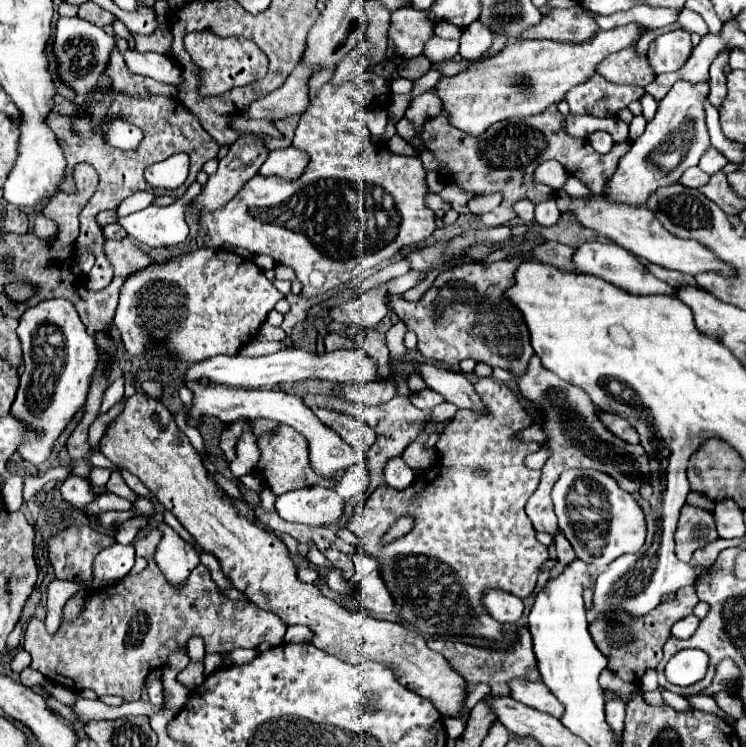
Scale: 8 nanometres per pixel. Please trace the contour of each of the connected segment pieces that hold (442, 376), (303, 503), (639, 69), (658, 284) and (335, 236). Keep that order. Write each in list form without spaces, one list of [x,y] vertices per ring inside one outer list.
[[[420,365],[420,375],[426,381],[428,389],[440,393],[448,403],[458,409],[470,409],[474,413],[486,413],[486,407],[480,401],[480,395],[474,391],[474,385],[466,379],[464,373],[454,373],[438,369],[434,365]]]
[[[304,487],[280,495],[276,499],[276,511],[290,523],[326,527],[340,521],[344,513],[344,499],[334,489]]]
[[[636,41],[630,47],[606,57],[596,67],[596,73],[600,73],[612,83],[626,83],[638,87],[646,87],[656,77],[648,63],[648,57],[636,51]]]
[[[584,243],[576,249],[572,261],[580,273],[598,275],[604,281],[610,281],[610,283],[614,283],[630,293],[636,293],[636,295],[654,295],[654,293],[662,293],[662,295],[670,295],[670,297],[678,295],[674,287],[666,285],[664,281],[658,281],[652,273],[646,273],[646,269],[640,265],[640,261],[616,243]]]
[[[372,71],[342,85],[326,83],[318,91],[316,101],[310,101],[294,131],[292,145],[310,155],[304,173],[296,181],[262,175],[252,177],[226,207],[200,217],[200,235],[206,245],[218,249],[222,243],[232,243],[234,247],[248,249],[252,255],[270,255],[276,263],[296,271],[296,277],[304,285],[300,297],[314,297],[354,281],[392,259],[400,249],[428,239],[434,233],[434,211],[426,207],[430,189],[420,157],[402,157],[390,153],[386,145],[372,143],[364,123],[366,101],[370,109],[385,108],[390,95],[388,81]]]

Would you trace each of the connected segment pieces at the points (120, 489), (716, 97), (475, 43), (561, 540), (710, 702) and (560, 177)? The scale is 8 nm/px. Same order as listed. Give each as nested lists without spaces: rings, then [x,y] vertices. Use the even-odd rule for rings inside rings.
[[[112,471],[112,477],[110,477],[110,481],[106,483],[106,489],[108,489],[110,493],[116,493],[116,495],[128,499],[130,503],[136,503],[136,501],[138,501],[138,495],[136,495],[134,491],[130,491],[130,487],[124,483],[124,479],[122,479],[122,475],[120,475],[118,471]]]
[[[730,47],[724,49],[712,63],[710,67],[710,95],[708,99],[712,101],[712,105],[720,107],[722,99],[726,97],[726,73],[724,73],[724,67],[728,65],[728,59],[730,59]]]
[[[480,21],[471,23],[464,27],[464,31],[462,31],[460,55],[468,61],[476,61],[490,49],[492,39],[494,39],[494,35],[486,25],[482,25]]]
[[[558,533],[556,537],[554,537],[554,545],[556,545],[556,559],[558,559],[558,563],[552,567],[552,571],[550,571],[550,577],[554,579],[554,577],[558,577],[576,557],[574,557],[574,549],[570,549],[570,543],[566,541],[566,537],[562,537],[562,533]]]
[[[692,695],[685,697],[692,707],[695,709],[706,711],[715,715],[718,715],[725,721],[727,721],[727,714],[724,713],[716,704],[715,700],[711,696],[707,695]]]
[[[546,161],[542,163],[538,169],[536,169],[536,175],[534,179],[538,183],[544,183],[544,185],[550,185],[554,191],[560,191],[566,183],[570,175],[566,175],[566,169],[562,169],[562,165],[558,165],[558,161]]]

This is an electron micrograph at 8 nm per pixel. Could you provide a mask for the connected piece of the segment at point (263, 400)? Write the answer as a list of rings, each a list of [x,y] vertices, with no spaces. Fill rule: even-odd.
[[[186,381],[184,385],[194,393],[194,405],[192,405],[188,420],[190,427],[195,428],[202,415],[218,417],[224,423],[234,423],[238,419],[256,419],[256,417],[286,423],[310,441],[310,461],[322,477],[332,477],[336,471],[368,459],[368,455],[356,453],[354,449],[350,449],[350,445],[346,445],[332,429],[326,429],[298,395],[290,395],[284,391],[266,391],[266,389],[232,389],[232,387],[224,387],[216,383],[202,385],[200,381]]]

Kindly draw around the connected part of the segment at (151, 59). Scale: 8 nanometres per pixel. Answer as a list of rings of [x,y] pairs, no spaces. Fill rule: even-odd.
[[[129,48],[123,56],[128,70],[132,73],[146,75],[170,85],[178,85],[180,81],[178,65],[174,65],[174,61],[160,53],[140,53]]]

